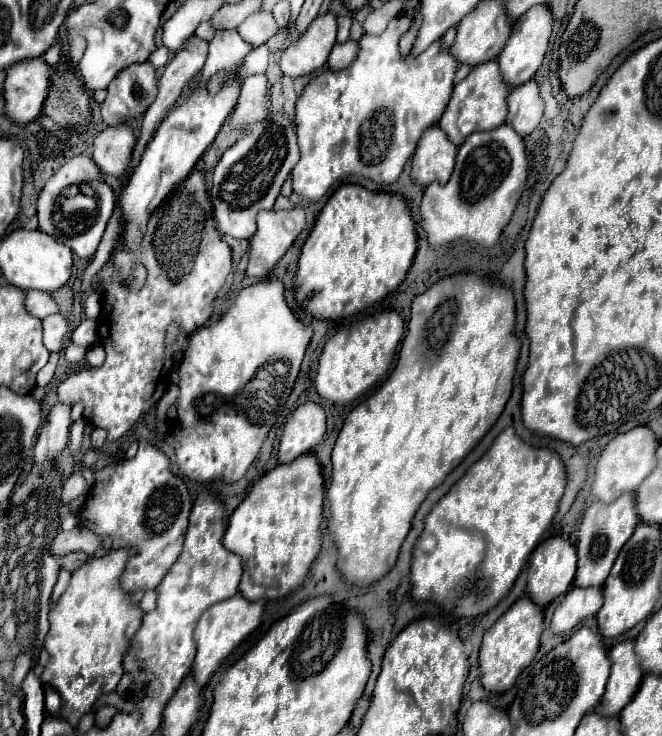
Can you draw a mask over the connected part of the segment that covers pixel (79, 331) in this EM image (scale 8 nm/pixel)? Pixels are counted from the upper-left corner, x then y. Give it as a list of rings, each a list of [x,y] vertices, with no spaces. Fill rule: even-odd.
[[[97,319],[83,320],[73,332],[71,341],[80,346],[91,346],[98,338],[97,328]]]

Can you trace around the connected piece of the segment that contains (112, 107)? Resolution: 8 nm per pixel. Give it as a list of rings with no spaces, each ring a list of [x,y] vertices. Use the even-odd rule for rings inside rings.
[[[145,61],[145,63],[135,63],[131,67],[127,67],[125,71],[121,71],[113,81],[111,85],[107,87],[107,97],[105,101],[101,103],[101,115],[103,115],[103,121],[107,125],[123,125],[131,119],[137,119],[141,117],[149,105],[155,101],[157,97],[157,77],[155,77],[155,67]]]

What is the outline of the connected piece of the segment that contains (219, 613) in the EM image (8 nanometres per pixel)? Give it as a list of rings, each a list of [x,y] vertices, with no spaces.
[[[237,593],[235,597],[227,599],[227,601],[221,601],[213,607],[209,607],[197,627],[195,627],[195,643],[197,643],[197,655],[195,655],[195,661],[193,661],[193,677],[195,677],[195,683],[197,685],[205,685],[211,675],[217,671],[217,667],[231,655],[231,651],[247,637],[251,635],[259,623],[261,623],[261,615],[263,615],[263,607],[265,607],[265,601],[247,601],[241,593]]]

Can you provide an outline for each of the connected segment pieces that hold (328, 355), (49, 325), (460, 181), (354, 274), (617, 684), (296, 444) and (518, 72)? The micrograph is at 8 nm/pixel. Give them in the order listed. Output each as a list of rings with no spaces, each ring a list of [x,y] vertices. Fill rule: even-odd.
[[[382,311],[377,314],[339,329],[323,347],[319,357],[319,369],[315,375],[317,393],[335,403],[347,405],[361,397],[363,393],[379,387],[389,373],[397,345],[403,339],[403,319],[395,311]]]
[[[57,313],[43,321],[43,345],[49,351],[59,353],[61,349],[65,349],[69,343],[69,335],[71,335],[71,329],[69,329],[69,321],[65,315]]]
[[[505,123],[491,131],[473,133],[469,139],[465,139],[465,143],[457,151],[457,163],[455,163],[455,171],[453,171],[449,183],[445,183],[445,185],[431,183],[425,189],[425,195],[421,201],[421,217],[423,217],[423,227],[427,231],[429,243],[443,245],[443,243],[451,243],[457,239],[465,239],[465,241],[473,241],[481,247],[493,247],[517,207],[525,181],[527,181],[525,145],[523,145],[521,135],[517,135],[513,131],[513,127],[509,127]]]
[[[341,185],[321,209],[309,233],[295,277],[295,297],[319,319],[359,313],[395,291],[417,251],[417,231],[403,195],[375,193],[361,185]]]
[[[633,641],[617,643],[609,651],[611,675],[607,681],[607,689],[603,693],[599,711],[603,715],[619,715],[621,709],[633,699],[643,679],[643,669],[639,665],[639,657],[633,649]]]
[[[313,401],[299,405],[293,411],[293,415],[289,417],[289,421],[285,423],[281,443],[279,443],[279,463],[291,463],[299,455],[309,453],[323,439],[323,435],[325,435],[325,411],[323,411],[323,407],[313,403]]]
[[[537,5],[537,7],[529,9],[529,13],[525,13],[525,17],[519,17],[515,21],[513,33],[511,33],[505,49],[499,55],[499,67],[501,67],[501,75],[503,75],[505,83],[509,83],[511,87],[519,87],[519,85],[531,81],[531,77],[537,73],[537,69],[543,63],[551,31],[553,31],[553,15],[549,13],[547,5]]]

